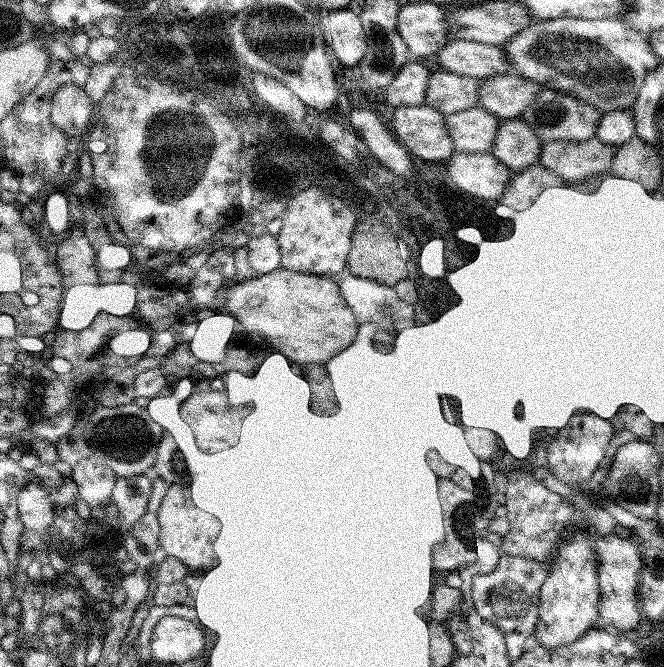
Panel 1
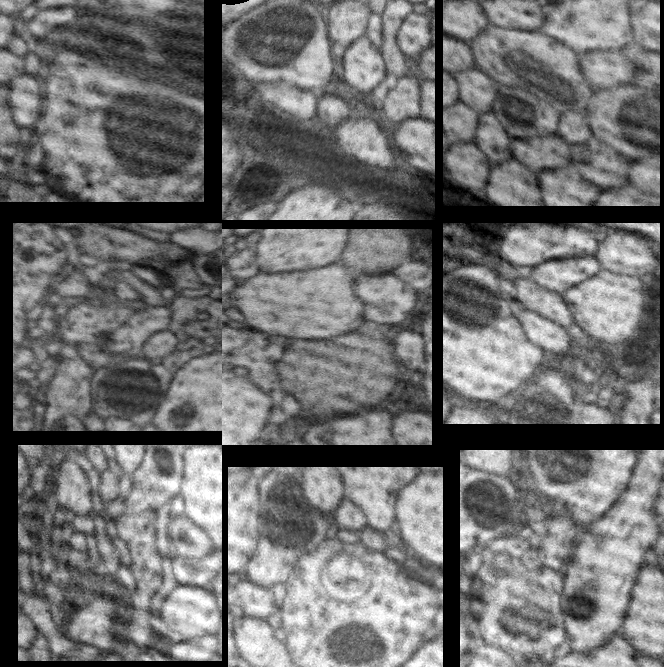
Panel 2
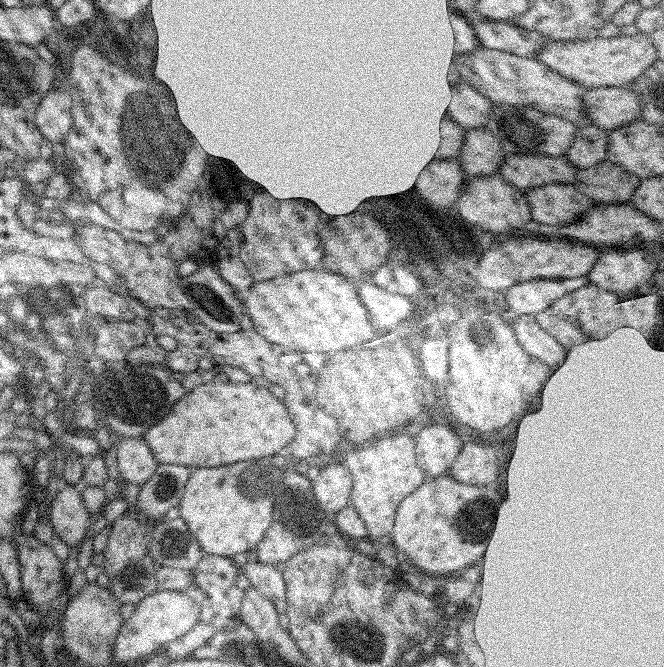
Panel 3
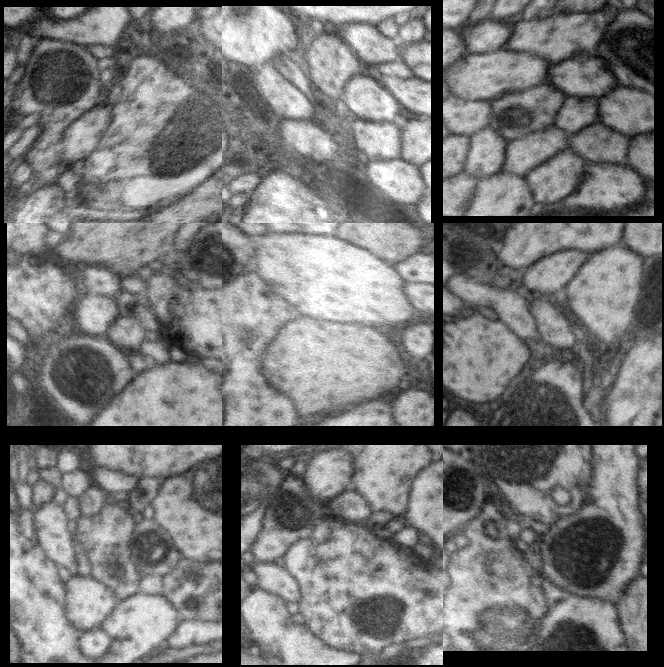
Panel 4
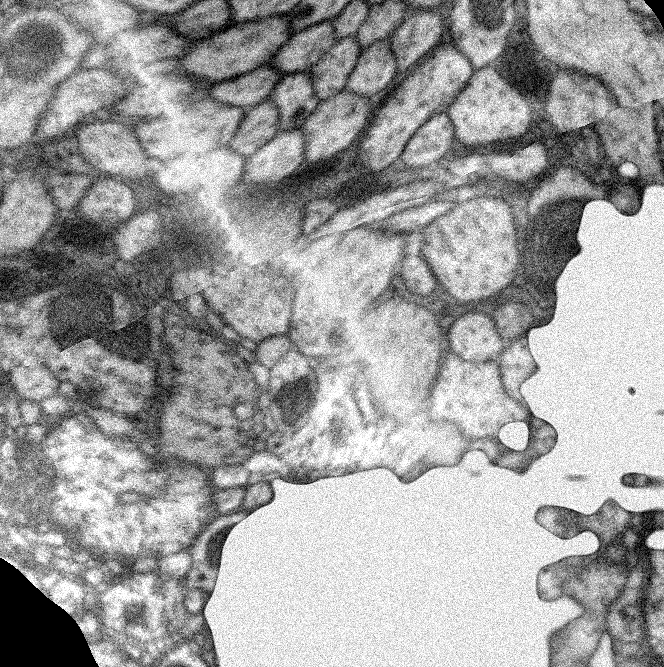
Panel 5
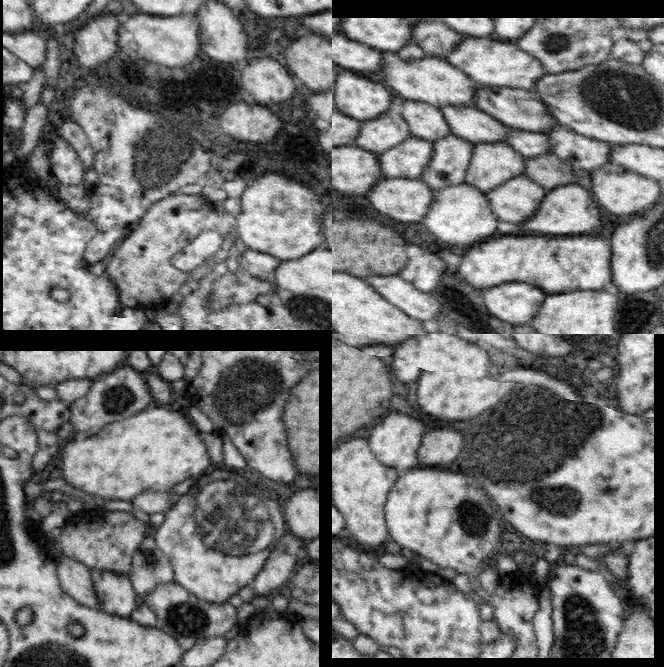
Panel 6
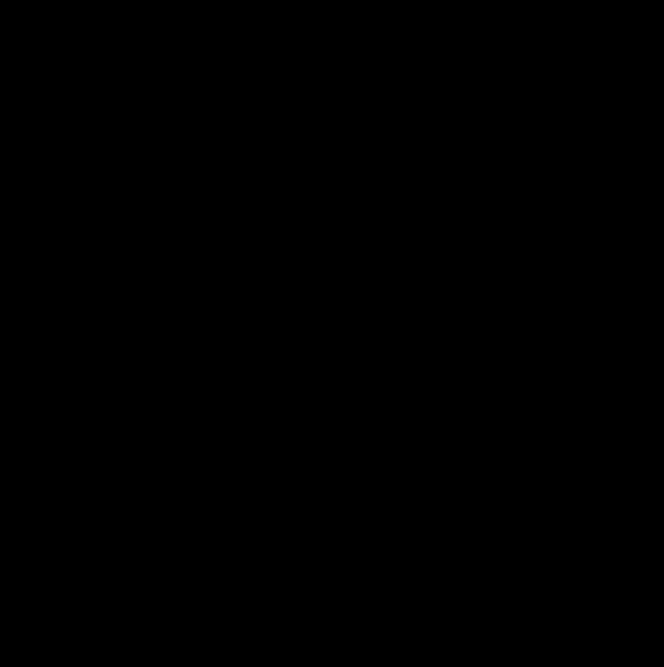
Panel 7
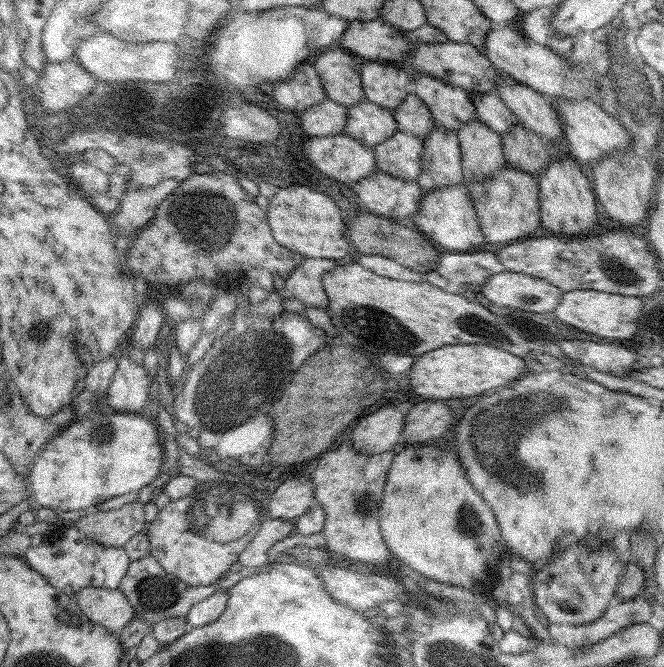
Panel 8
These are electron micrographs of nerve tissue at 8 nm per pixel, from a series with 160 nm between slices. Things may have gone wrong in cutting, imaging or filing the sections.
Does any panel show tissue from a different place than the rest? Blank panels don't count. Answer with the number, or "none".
none

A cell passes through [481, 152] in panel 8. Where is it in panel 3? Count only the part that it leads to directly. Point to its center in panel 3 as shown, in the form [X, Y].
[523, 172]

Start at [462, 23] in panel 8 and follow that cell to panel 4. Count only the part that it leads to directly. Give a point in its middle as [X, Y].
[559, 37]

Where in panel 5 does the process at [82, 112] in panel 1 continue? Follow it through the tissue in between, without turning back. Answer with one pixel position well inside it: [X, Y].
[32, 381]

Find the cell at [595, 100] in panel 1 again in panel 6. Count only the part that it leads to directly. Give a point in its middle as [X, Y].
[433, 80]

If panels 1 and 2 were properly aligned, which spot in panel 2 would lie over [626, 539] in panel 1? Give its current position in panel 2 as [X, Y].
[654, 557]

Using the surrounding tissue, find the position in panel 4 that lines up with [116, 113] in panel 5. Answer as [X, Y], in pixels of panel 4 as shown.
[354, 59]

